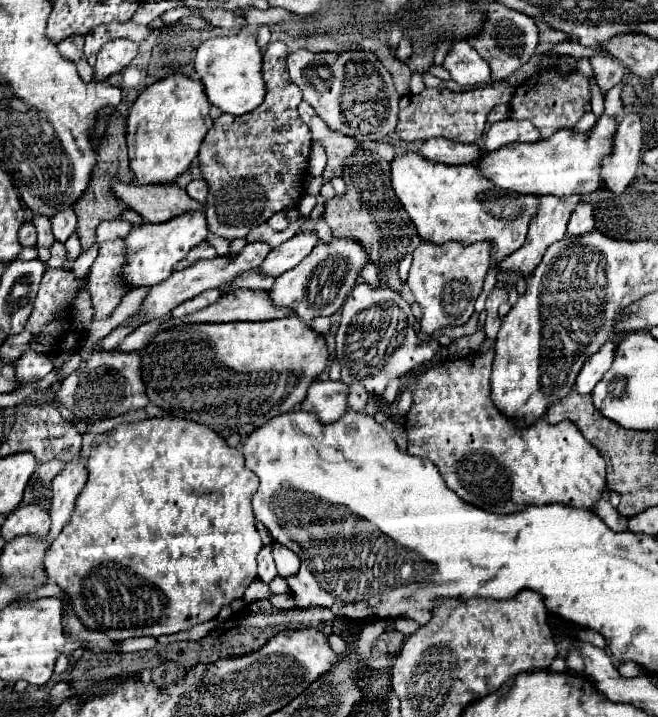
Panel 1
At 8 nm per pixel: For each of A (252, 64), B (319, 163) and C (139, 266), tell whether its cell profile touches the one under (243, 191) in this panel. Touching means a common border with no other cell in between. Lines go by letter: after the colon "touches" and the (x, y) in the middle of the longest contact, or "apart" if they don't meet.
A: touches (264, 94)
B: touches (308, 158)
C: touches (205, 221)

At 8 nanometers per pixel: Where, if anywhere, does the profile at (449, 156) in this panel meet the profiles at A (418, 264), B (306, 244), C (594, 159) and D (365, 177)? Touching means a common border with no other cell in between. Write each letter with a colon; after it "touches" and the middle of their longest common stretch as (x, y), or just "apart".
A: apart
B: apart
C: touches (480, 155)
D: apart

